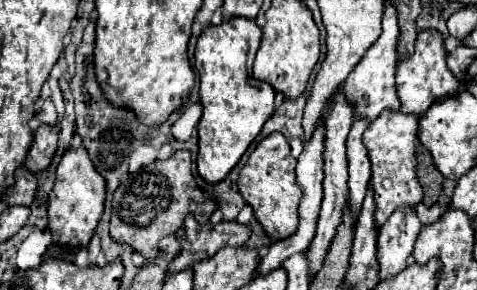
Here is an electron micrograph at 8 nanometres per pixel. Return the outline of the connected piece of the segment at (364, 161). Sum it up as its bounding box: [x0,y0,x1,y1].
[347,118,371,218]

